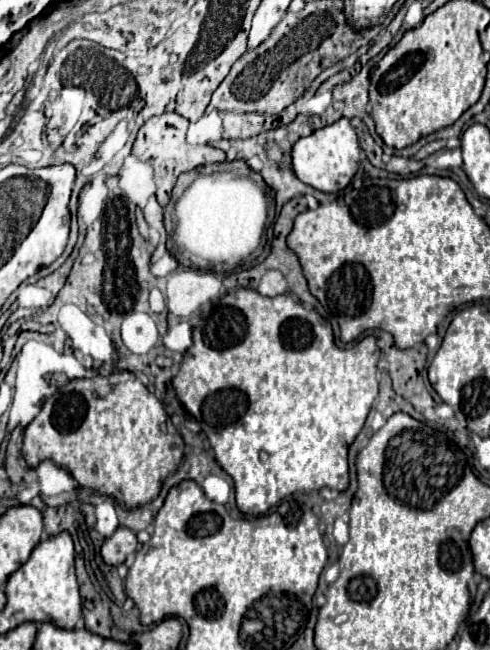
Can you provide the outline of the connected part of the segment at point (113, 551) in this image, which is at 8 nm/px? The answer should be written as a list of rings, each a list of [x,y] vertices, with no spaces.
[[[119,527],[109,539],[105,539],[101,547],[101,557],[107,565],[121,565],[127,561],[129,555],[133,555],[137,549],[135,533],[127,527]]]

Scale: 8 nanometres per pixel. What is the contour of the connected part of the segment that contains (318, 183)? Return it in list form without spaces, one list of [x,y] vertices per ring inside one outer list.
[[[339,119],[331,125],[325,125],[317,131],[313,131],[309,137],[301,137],[295,145],[293,145],[293,169],[295,175],[323,191],[323,193],[335,193],[341,191],[349,185],[349,181],[353,179],[353,175],[357,173],[361,161],[361,147],[359,147],[359,139],[357,133],[353,129],[353,125],[349,123],[349,119]]]

